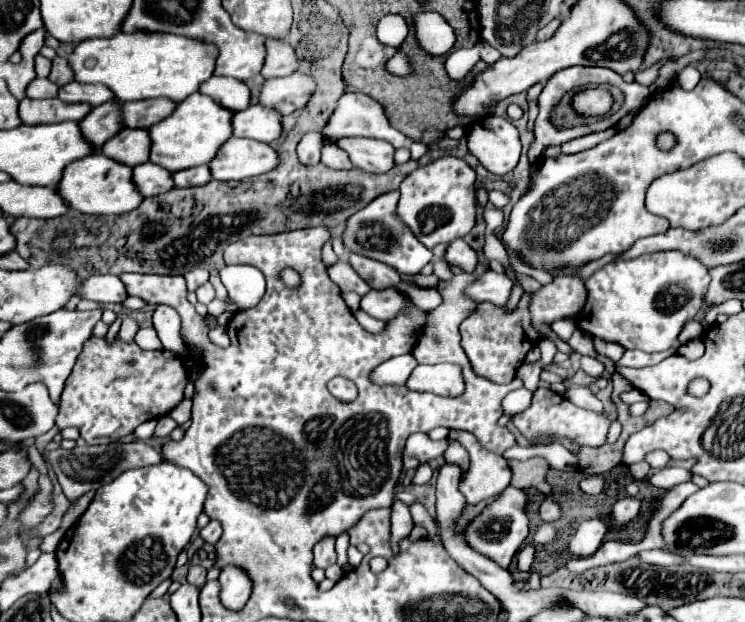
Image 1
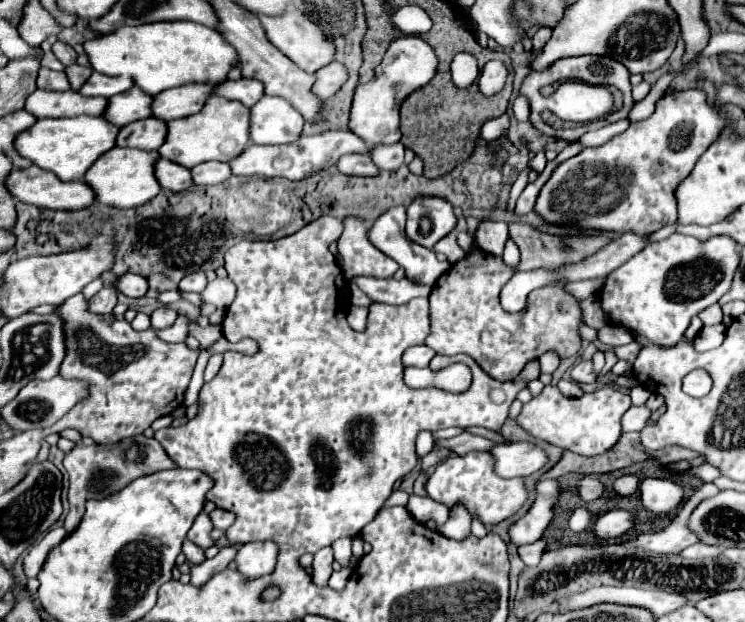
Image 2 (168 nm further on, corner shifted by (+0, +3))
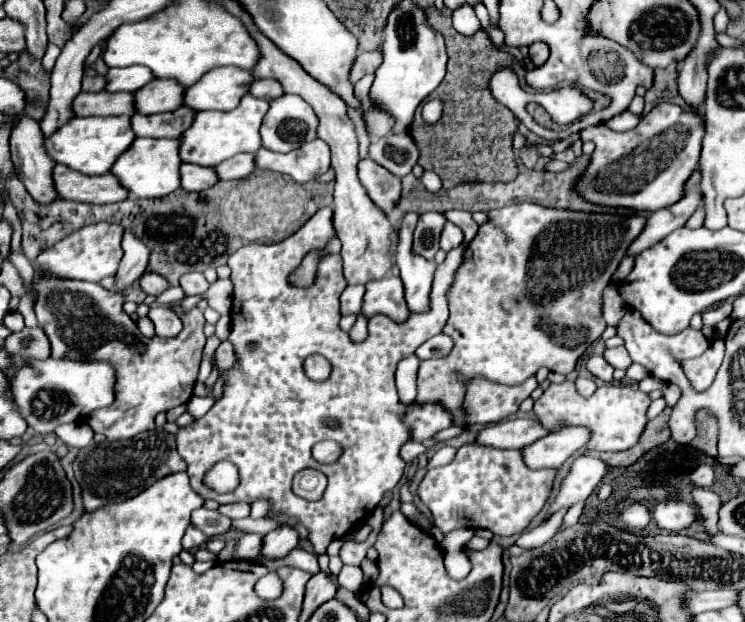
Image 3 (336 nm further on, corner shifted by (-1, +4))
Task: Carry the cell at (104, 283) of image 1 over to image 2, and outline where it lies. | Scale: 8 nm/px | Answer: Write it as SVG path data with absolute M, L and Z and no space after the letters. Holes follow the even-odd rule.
M138 274L120 276L120 292L130 298L142 298L148 292L148 280Z

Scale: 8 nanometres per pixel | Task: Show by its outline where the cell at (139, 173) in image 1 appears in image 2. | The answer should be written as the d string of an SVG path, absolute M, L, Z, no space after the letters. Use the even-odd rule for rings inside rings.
M160 158L156 164L156 178L162 188L168 188L172 192L182 192L182 190L188 190L190 186L194 186L194 180L192 180L192 174L188 168L180 166L176 162L164 160L164 158Z

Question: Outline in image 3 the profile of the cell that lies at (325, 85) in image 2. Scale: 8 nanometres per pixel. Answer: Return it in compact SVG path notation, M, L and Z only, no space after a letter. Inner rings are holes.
M373 51L373 53L357 53L353 69L349 71L349 81L355 85L365 73L373 73L377 67L381 65L381 51Z

